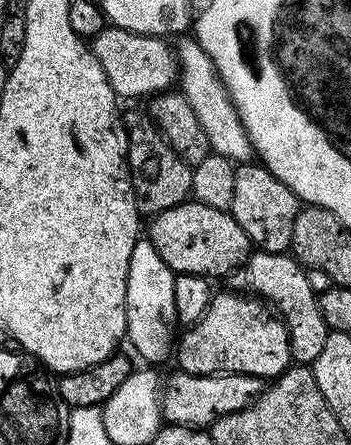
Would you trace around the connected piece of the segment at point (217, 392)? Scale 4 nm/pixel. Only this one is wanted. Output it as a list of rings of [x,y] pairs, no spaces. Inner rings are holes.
[[[184,374],[174,375],[164,382],[162,392],[162,416],[167,423],[175,426],[192,426],[209,428],[216,420],[228,416],[232,412],[240,412],[249,402],[253,402],[264,389],[261,378],[253,378],[247,374]]]

